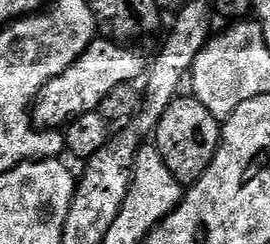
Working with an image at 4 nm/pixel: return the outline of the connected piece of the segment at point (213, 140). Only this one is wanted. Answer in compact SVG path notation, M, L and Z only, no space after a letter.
M179 96L168 104L164 116L160 116L158 126L152 135L153 145L158 147L160 156L164 156L164 164L168 164L172 176L183 184L192 184L204 176L208 164L218 151L222 142L223 123L208 110L196 97Z

